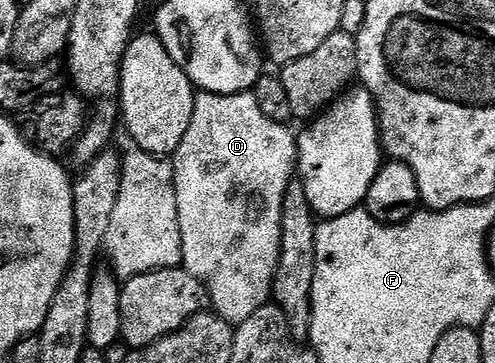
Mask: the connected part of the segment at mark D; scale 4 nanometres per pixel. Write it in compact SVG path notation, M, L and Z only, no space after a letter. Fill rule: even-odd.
M197 92L194 103L194 115L186 135L182 136L181 145L171 158L173 167L174 187L177 191L178 224L181 228L182 239L182 268L190 275L194 275L208 291L208 300L211 308L222 318L227 325L238 326L246 323L254 311L272 301L272 284L278 269L280 258L280 244L282 243L282 203L288 190L288 184L294 180L296 169L296 138L295 132L291 133L288 125L274 123L274 119L266 119L262 115L262 107L258 107L255 92L247 93L206 93Z

